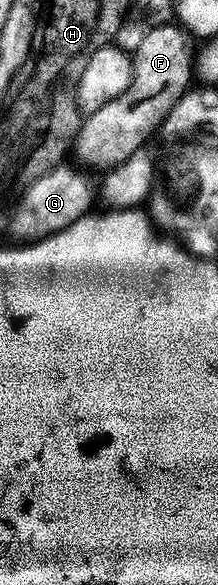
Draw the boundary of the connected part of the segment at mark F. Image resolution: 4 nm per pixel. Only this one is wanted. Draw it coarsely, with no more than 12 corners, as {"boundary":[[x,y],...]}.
{"boundary":[[150,28],[128,90],[81,121],[80,163],[118,167],[191,87],[187,33]]}

